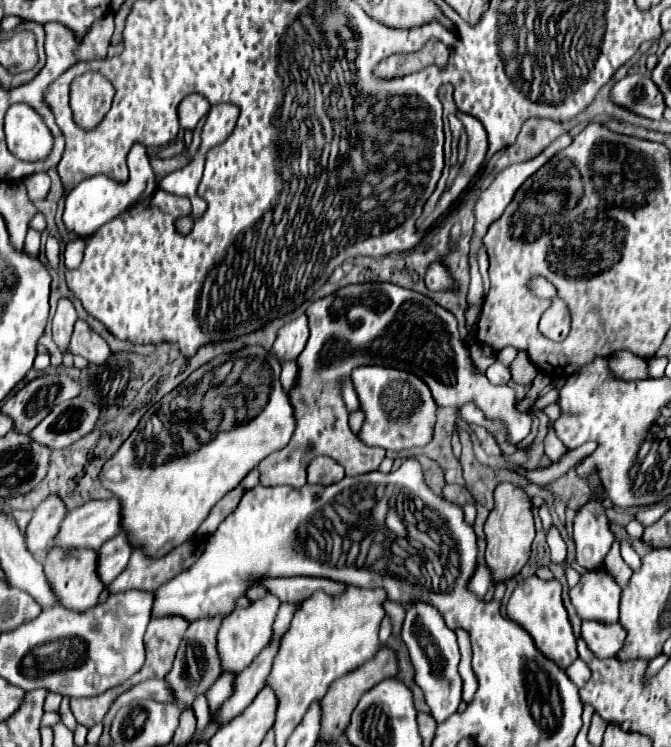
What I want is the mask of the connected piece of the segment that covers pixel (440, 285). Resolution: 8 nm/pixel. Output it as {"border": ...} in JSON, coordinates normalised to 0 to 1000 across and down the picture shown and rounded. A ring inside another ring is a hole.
{"border":[[[657,349],[639,355],[639,365],[633,365],[633,382],[642,390],[678,390],[681,379]]]}

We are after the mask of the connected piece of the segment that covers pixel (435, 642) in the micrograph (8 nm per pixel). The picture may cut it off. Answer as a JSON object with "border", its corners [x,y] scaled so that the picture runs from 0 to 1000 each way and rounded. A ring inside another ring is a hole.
{"border":[[[613,807],[604,823],[601,834],[601,858],[610,869],[613,888],[618,893],[618,914],[630,922],[633,938],[642,949],[642,957],[651,968],[663,965],[669,957],[675,957],[687,941],[687,904],[681,898],[684,890],[684,866],[678,847],[660,834],[654,818],[648,813],[639,813],[636,807]]]}

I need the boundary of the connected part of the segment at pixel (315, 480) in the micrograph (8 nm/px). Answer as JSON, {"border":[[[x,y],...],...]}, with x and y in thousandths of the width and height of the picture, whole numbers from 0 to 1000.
{"border":[[[472,612],[461,620],[458,644],[463,649],[493,649],[511,641],[511,625],[499,620],[493,612]]]}

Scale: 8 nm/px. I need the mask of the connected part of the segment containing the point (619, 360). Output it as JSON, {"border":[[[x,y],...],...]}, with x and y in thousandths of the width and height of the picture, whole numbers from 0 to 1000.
{"border":[[[920,470],[908,478],[908,494],[920,507],[946,510],[946,507],[967,507],[964,483],[952,481],[949,475],[940,475],[937,470]]]}

